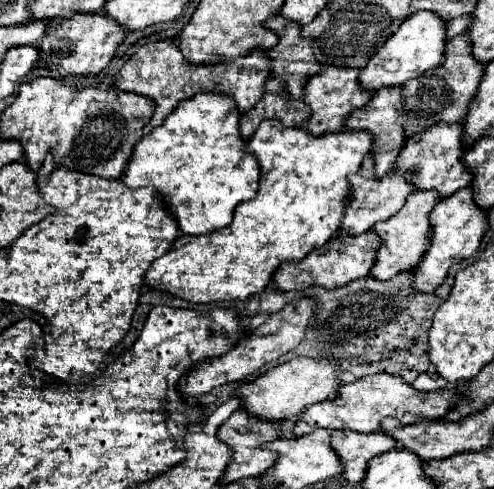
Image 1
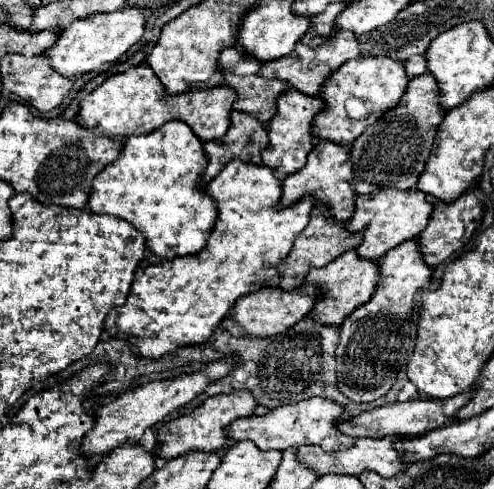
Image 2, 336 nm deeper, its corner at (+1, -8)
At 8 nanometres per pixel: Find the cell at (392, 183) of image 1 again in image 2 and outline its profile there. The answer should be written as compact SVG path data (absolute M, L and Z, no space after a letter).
M323 204L313 206L311 210L311 220L307 224L307 228L301 232L301 236L297 236L289 256L285 260L281 260L281 264L277 264L277 272L281 276L279 288L281 290L293 290L303 286L305 282L305 274L309 272L309 266L315 268L323 268L329 262L333 262L337 256L341 256L347 250L353 250L361 244L361 232L359 234L351 234L345 230L345 224L337 224L333 222L331 216L327 216L327 208Z

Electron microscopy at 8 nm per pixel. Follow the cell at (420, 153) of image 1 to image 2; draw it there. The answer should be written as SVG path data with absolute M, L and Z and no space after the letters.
M383 188L375 194L357 196L355 212L345 228L349 232L363 232L363 242L359 244L357 254L363 256L365 260L377 260L387 250L419 236L425 230L425 224L429 222L429 212L433 212L433 206L427 204L423 192L419 190L401 192L397 188Z

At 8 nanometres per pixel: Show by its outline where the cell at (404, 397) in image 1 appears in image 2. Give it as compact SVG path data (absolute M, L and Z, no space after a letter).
M313 398L313 400L303 400L297 404L289 404L289 406L281 406L275 410L269 410L267 414L261 416L247 416L247 418L239 418L233 424L229 424L229 428L225 428L227 438L231 440L251 440L253 444L257 444L259 450L287 450L287 448L297 448L301 444L315 444L321 446L325 452L337 452L337 450L345 450L349 446L353 446L353 440L341 432L337 432L335 420L343 414L341 406L331 402L331 400L321 400L321 398Z

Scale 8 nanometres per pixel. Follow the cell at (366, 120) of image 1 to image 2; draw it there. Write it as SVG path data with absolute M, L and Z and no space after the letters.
M321 140L315 144L311 154L307 156L307 164L281 182L283 194L279 200L279 208L287 208L287 206L299 202L301 196L303 198L313 196L315 202L321 202L329 208L335 222L339 222L339 224L347 222L353 216L353 208L355 208L355 192L349 186L351 174L353 174L353 168L349 164L349 148Z

